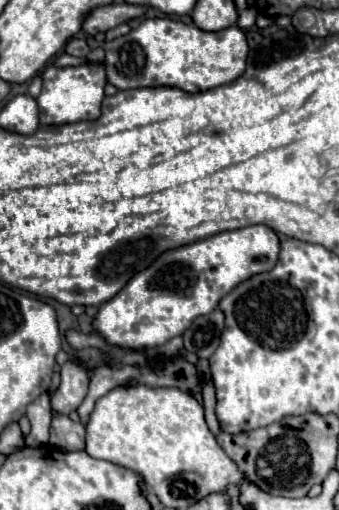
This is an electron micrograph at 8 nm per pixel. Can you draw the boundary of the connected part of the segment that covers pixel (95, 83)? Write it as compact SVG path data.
M82 64L82 66L48 66L42 72L42 94L38 96L40 108L40 124L42 126L56 126L56 124L70 124L70 122L90 122L100 118L102 114L102 100L104 100L104 86L106 86L106 68L102 64Z

